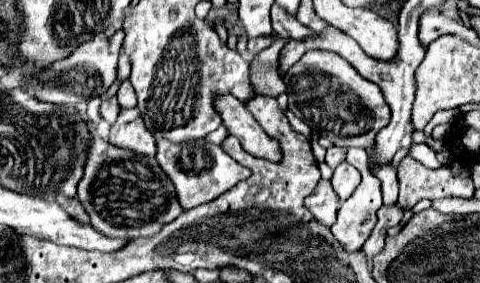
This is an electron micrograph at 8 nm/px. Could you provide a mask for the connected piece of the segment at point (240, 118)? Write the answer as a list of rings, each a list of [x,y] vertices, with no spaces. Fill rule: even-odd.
[[[216,94],[212,104],[222,118],[222,124],[228,128],[228,134],[236,136],[248,154],[278,162],[278,142],[270,140],[270,136],[262,132],[260,124],[254,120],[254,116],[250,116],[250,112],[246,112],[246,106],[240,100],[230,94]]]

